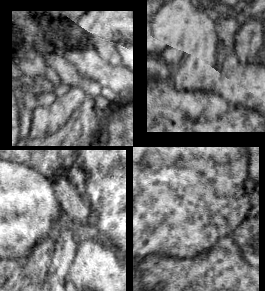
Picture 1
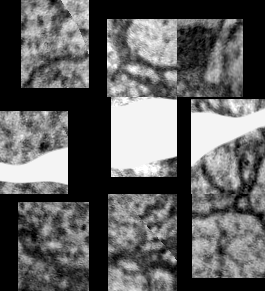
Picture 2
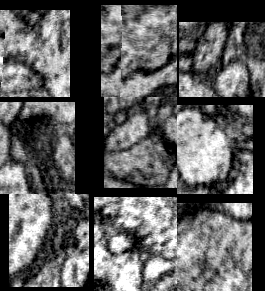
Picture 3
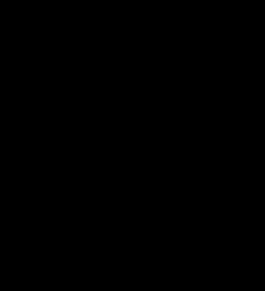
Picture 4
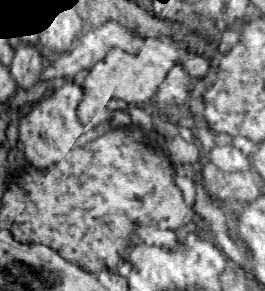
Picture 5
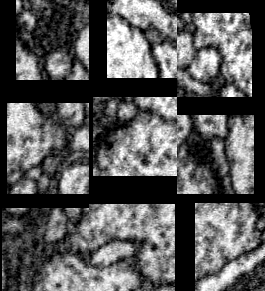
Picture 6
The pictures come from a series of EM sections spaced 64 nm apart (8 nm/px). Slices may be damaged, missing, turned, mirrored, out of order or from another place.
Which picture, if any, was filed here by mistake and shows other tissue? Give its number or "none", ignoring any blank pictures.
none

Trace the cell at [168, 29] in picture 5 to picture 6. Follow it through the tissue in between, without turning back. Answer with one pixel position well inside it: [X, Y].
[142, 12]

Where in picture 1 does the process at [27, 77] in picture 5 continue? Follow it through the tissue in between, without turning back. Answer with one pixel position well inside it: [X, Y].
[249, 37]

